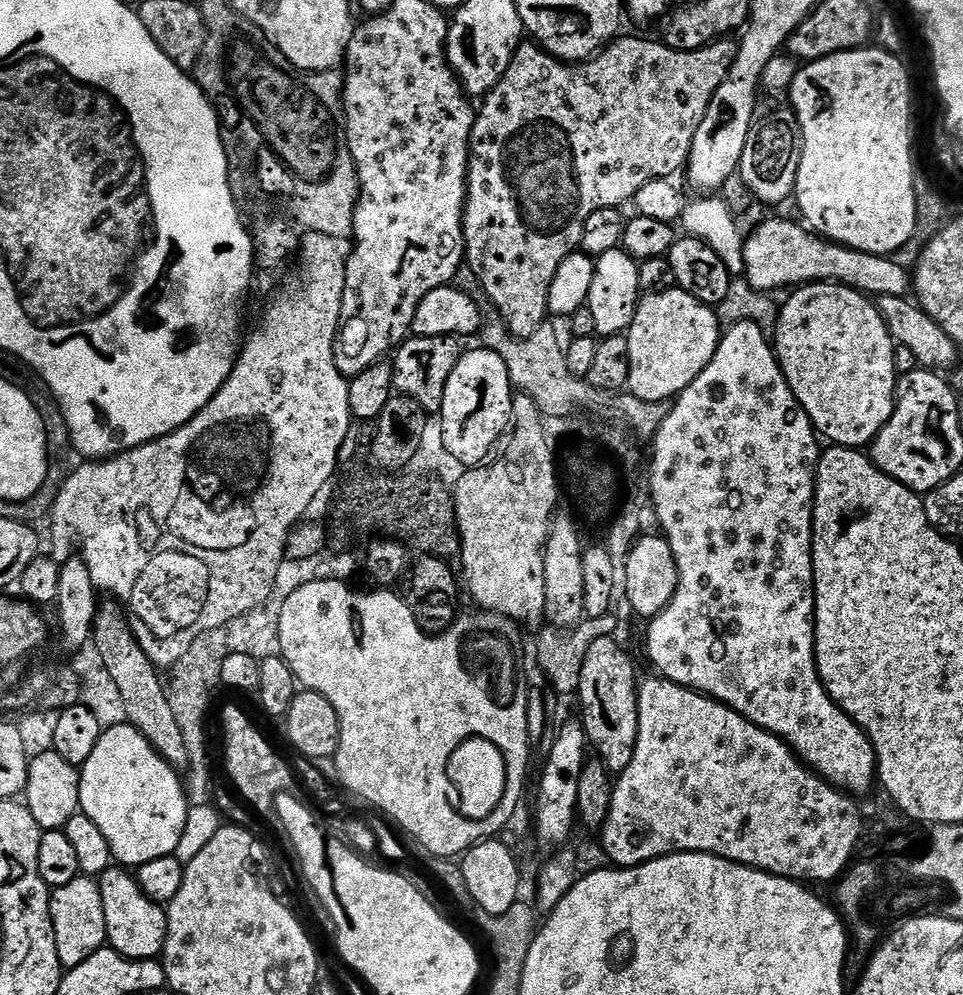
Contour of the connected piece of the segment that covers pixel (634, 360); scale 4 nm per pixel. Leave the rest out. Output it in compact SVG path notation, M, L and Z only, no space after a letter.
M681 288L645 295L636 306L626 333L630 342L630 378L627 391L646 402L671 400L686 390L714 358L722 329L715 311Z

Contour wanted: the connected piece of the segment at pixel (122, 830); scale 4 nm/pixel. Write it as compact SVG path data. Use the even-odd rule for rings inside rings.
M125 722L101 731L94 754L90 754L82 766L80 812L102 830L117 865L139 866L175 853L182 830L186 830L186 814L190 807L185 785L181 777L179 780L176 776L179 776L177 771L169 767L133 724Z

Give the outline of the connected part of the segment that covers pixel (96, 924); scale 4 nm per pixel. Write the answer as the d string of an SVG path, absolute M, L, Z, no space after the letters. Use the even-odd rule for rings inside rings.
M81 874L74 882L66 882L66 886L55 889L48 902L48 913L52 916L54 942L61 969L76 968L99 948L105 947L108 938L106 910L102 910L100 885L93 877Z

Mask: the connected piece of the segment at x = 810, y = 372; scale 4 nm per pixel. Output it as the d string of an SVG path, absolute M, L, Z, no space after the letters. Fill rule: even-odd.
M806 284L797 287L789 296L792 297L785 304L783 302L776 319L774 351L790 390L825 441L828 439L828 442L842 448L867 449L886 422L890 422L896 409L896 341L875 303L864 293L856 292L845 284Z

